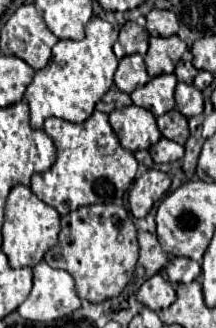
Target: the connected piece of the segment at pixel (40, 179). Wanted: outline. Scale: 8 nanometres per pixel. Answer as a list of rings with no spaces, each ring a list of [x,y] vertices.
[[[93,112],[93,116],[83,124],[47,118],[43,130],[57,148],[57,160],[47,172],[31,178],[31,190],[39,196],[39,200],[51,204],[59,214],[97,202],[123,202],[125,192],[137,176],[137,160],[133,152],[121,148],[113,128],[109,126],[107,114]]]

